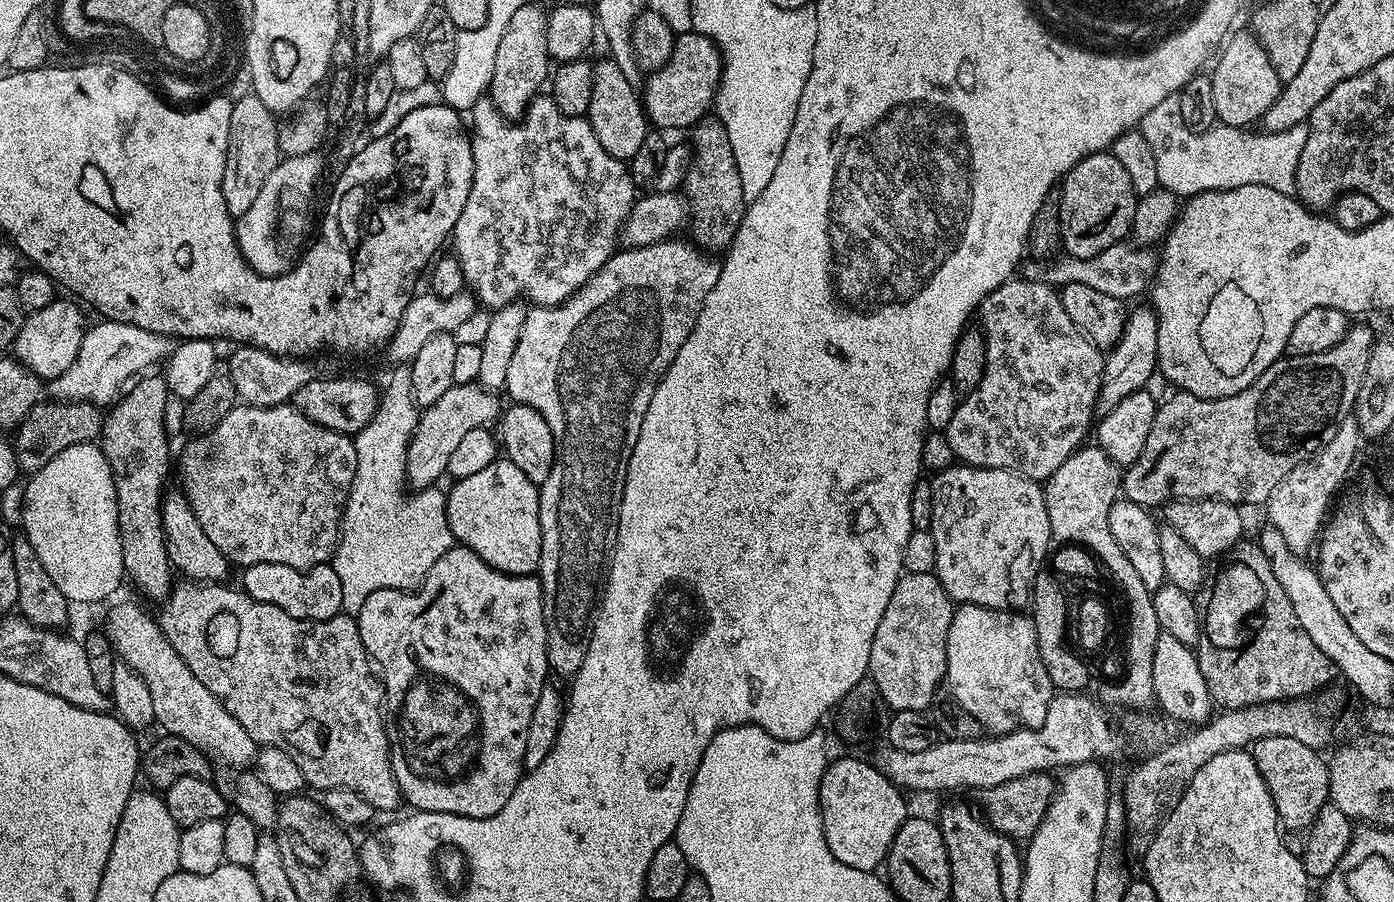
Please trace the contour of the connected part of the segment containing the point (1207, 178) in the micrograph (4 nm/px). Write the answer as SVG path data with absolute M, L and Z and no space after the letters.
M1179 95L1158 102L1158 106L1154 106L1154 110L1150 110L1150 114L1146 114L1146 118L1140 121L1138 131L1144 135L1146 142L1150 142L1150 150L1156 163L1157 185L1170 190L1178 198L1197 196L1199 192L1210 190L1226 190L1229 186L1237 184L1268 184L1279 192L1295 193L1294 177L1298 170L1298 158L1302 146L1306 146L1308 137L1307 127L1304 126L1275 134L1257 130L1251 136L1244 136L1248 135L1245 129L1227 126L1214 126L1205 132L1191 132L1182 122Z

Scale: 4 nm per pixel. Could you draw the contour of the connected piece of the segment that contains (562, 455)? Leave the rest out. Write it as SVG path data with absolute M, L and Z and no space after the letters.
M669 238L663 240L661 244L651 244L645 248L624 248L613 252L612 257L604 263L602 270L595 272L581 288L575 292L568 300L563 300L561 304L555 304L549 308L541 308L532 306L528 308L528 316L524 320L522 326L522 334L518 338L518 344L514 346L514 354L510 357L510 366L506 369L506 382L504 388L513 397L515 403L525 404L534 410L538 410L538 414L542 414L542 418L546 418L546 426L550 426L550 434L554 434L554 466L550 470L550 478L546 478L544 484L539 485L540 490L540 525L542 526L542 554L540 555L540 571L538 579L542 586L542 594L544 595L544 625L546 626L546 634L548 635L548 667L553 673L561 672L565 678L571 677L582 666L582 662L586 658L586 650L590 646L590 638L592 637L592 621L596 615L598 601L602 596L602 585L606 580L606 569L610 563L610 553L614 547L616 539L616 527L618 526L618 518L620 517L620 503L622 502L622 490L626 482L626 470L630 462L630 454L632 447L638 442L638 434L642 430L642 418L646 414L646 410L650 406L650 398L654 398L654 390L658 386L660 379L666 374L666 370L670 366L670 362L674 362L674 354L678 354L678 350L682 350L682 342L686 342L686 338L690 338L690 330L694 330L694 322L698 318L698 314L702 310L702 306L706 302L706 294L710 294L710 290L714 286L714 282L718 282L720 277L721 261L715 255L709 254L707 251L701 250L695 243L689 242L687 239Z

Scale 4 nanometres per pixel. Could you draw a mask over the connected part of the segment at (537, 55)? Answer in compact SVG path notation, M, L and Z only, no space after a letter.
M530 2L526 6L521 6L515 14L510 17L510 22L506 26L506 31L502 34L502 42L498 42L498 54L494 57L494 74L492 75L492 86L490 89L490 99L494 102L494 106L510 121L517 121L523 116L524 111L528 108L528 103L531 102L533 96L537 95L541 91L540 88L545 87L546 81L550 76L550 57L548 54L548 43L546 42L546 34L544 33L548 29L548 12L542 5L536 4L536 2Z

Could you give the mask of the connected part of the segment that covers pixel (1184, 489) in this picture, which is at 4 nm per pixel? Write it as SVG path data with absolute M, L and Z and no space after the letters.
M1352 326L1330 350L1274 361L1250 387L1238 390L1238 394L1207 400L1189 392L1173 391L1169 400L1159 401L1142 454L1123 473L1123 495L1149 510L1159 509L1173 500L1205 498L1225 500L1237 506L1267 505L1270 494L1274 494L1274 486L1278 486L1294 466L1330 442L1334 430L1338 430L1344 417L1355 409L1373 343L1370 329Z

